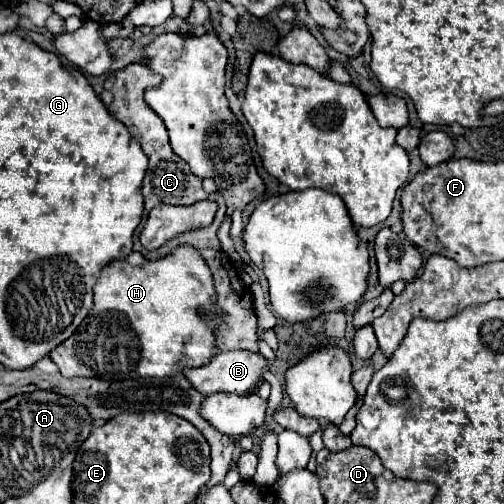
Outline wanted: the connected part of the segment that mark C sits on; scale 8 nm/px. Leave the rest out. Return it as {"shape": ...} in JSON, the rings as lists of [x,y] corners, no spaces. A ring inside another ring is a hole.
{"shape":[[[131,63],[125,69],[111,73],[105,81],[105,89],[111,91],[115,97],[115,101],[109,107],[109,113],[127,127],[131,137],[141,145],[141,149],[149,157],[147,177],[143,179],[145,209],[153,209],[155,205],[161,205],[161,203],[195,203],[211,197],[209,193],[203,191],[201,179],[189,171],[189,165],[173,153],[165,123],[157,113],[153,113],[151,107],[147,107],[147,101],[143,99],[143,93],[149,87],[157,87],[161,81],[163,77],[153,73],[145,63]]]}

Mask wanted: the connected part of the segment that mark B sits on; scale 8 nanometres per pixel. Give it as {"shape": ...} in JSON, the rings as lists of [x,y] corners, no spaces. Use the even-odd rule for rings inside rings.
{"shape":[[[233,349],[233,351],[223,351],[219,355],[215,355],[207,365],[197,367],[197,369],[189,369],[185,371],[187,379],[193,383],[193,387],[197,387],[197,391],[201,391],[203,395],[213,395],[219,391],[227,391],[227,393],[235,393],[235,395],[245,395],[249,393],[253,387],[259,387],[265,377],[263,371],[267,369],[267,359],[257,351],[245,351],[245,349]]]}

